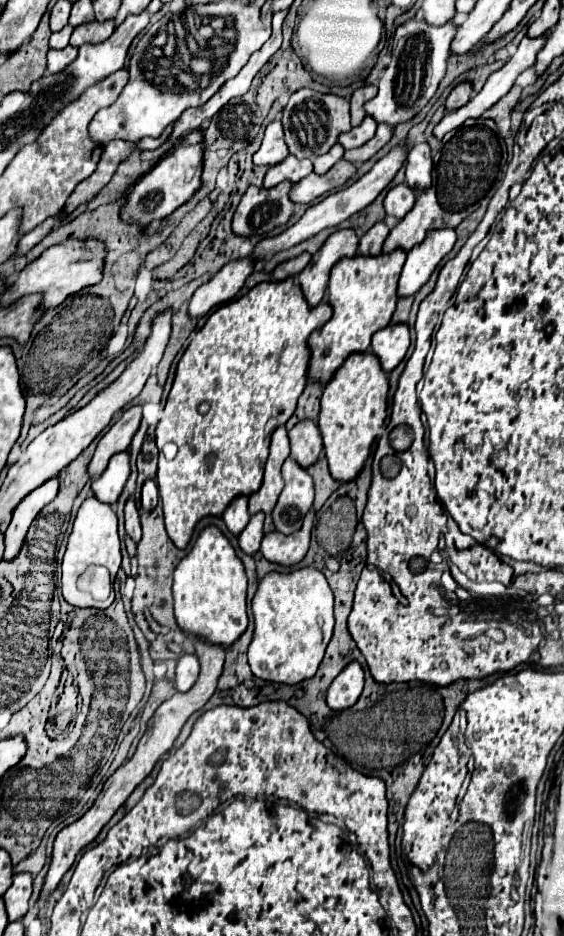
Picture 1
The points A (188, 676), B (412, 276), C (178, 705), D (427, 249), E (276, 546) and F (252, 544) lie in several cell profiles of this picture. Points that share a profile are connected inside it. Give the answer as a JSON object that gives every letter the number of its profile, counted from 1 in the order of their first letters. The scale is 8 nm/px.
{"A":1,"B":2,"C":3,"D":2,"E":4,"F":5}

